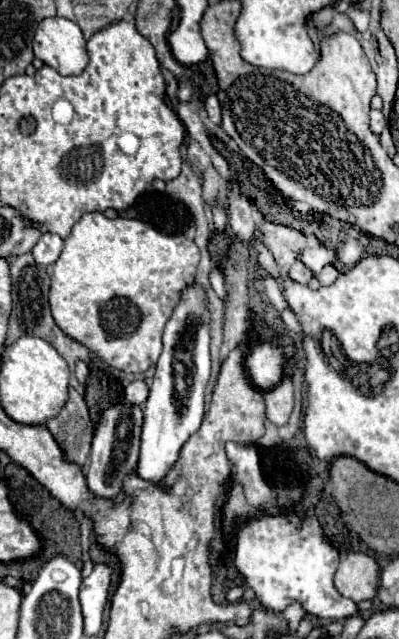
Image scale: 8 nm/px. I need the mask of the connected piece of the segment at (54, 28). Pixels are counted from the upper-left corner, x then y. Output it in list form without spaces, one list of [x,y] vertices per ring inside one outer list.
[[[44,18],[34,34],[34,56],[60,74],[80,74],[88,64],[86,40],[80,28],[66,18]]]

